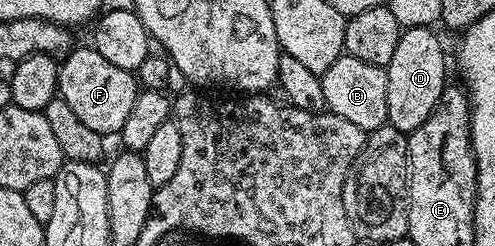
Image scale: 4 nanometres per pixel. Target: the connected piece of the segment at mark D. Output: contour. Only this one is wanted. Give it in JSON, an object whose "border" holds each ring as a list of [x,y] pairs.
{"border":[[[429,27],[405,28],[396,41],[392,61],[384,68],[388,81],[387,124],[409,133],[420,129],[436,109],[440,97],[448,86],[446,80],[446,51],[438,40],[437,30]]]}

